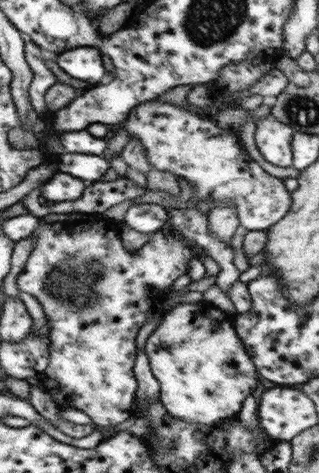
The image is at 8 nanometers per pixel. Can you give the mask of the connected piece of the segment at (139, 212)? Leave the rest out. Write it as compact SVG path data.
M140 204L128 208L123 216L123 225L127 225L132 230L143 232L148 236L164 228L168 222L168 212L158 204Z

